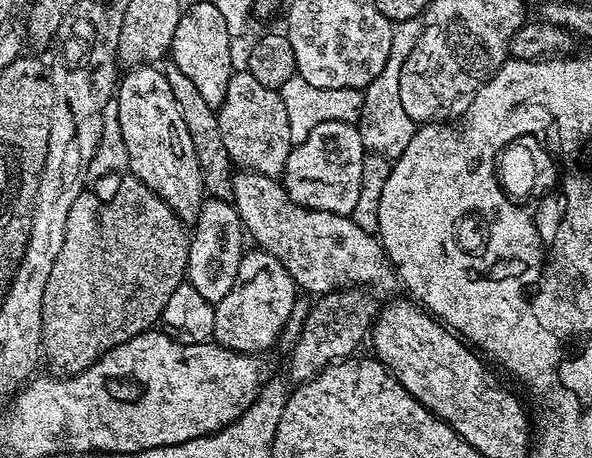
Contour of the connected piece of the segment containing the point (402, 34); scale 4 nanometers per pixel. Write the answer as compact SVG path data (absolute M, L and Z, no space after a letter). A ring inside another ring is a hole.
M420 18L393 22L387 63L384 64L383 71L363 90L363 111L360 112L360 119L357 122L360 138L363 139L366 150L390 159L395 159L407 149L417 130L417 122L411 119L404 110L403 103L400 102L399 76L403 63L414 50L422 27L423 23Z

